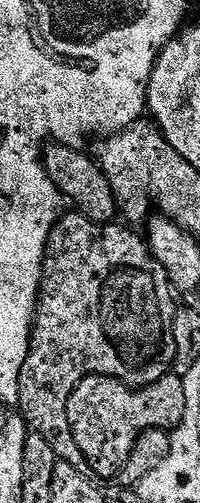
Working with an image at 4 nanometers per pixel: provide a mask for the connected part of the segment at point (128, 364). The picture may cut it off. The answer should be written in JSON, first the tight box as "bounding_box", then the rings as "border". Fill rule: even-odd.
{"bounding_box":[17,215,175,470],"border":[[[62,215],[49,235],[41,292],[37,295],[37,310],[33,314],[33,336],[29,339],[27,362],[23,362],[23,370],[19,374],[17,404],[20,415],[25,417],[28,431],[47,438],[58,461],[81,470],[86,467],[87,461],[78,452],[73,431],[69,428],[69,395],[88,376],[122,380],[130,384],[130,389],[136,390],[170,375],[175,303],[168,276],[153,259],[148,243],[142,237],[140,240],[132,227],[120,228],[117,222],[97,224],[83,215],[72,215]]]}

